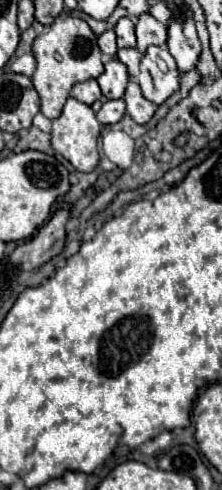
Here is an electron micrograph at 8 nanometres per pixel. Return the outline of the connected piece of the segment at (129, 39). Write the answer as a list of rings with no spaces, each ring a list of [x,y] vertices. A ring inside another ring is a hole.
[[[129,17],[119,19],[119,23],[115,25],[115,33],[117,33],[119,49],[135,47],[135,23]]]

